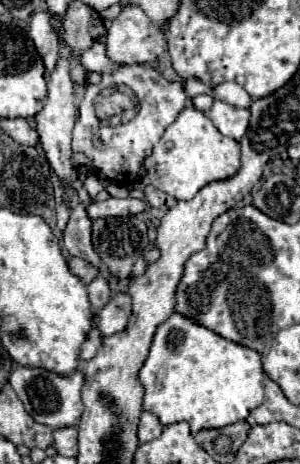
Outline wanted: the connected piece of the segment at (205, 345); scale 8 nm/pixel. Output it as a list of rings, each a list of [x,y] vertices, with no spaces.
[[[175,312],[157,328],[149,358],[145,360],[139,372],[139,380],[145,386],[143,410],[153,412],[163,426],[175,422],[189,422],[193,434],[197,434],[203,428],[223,428],[239,420],[245,420],[249,412],[263,402],[263,378],[265,372],[261,366],[259,352],[235,344],[215,334],[213,330],[193,322],[191,318]]]

